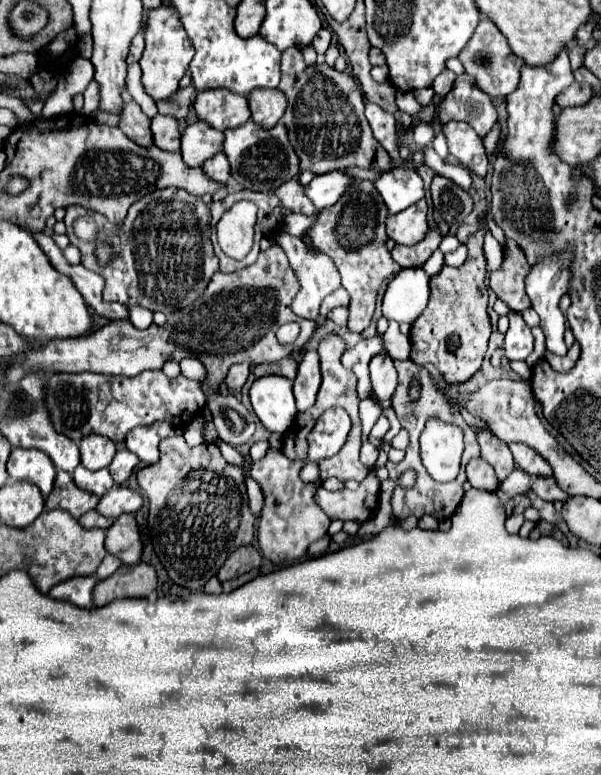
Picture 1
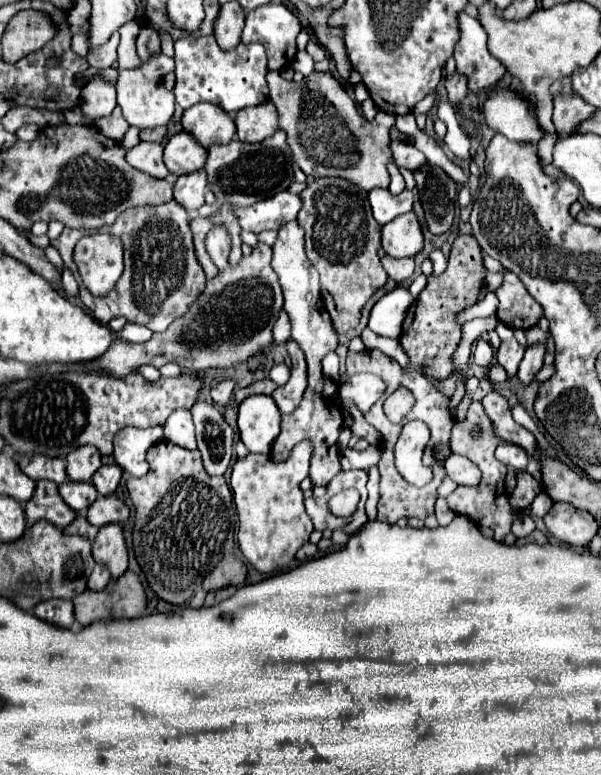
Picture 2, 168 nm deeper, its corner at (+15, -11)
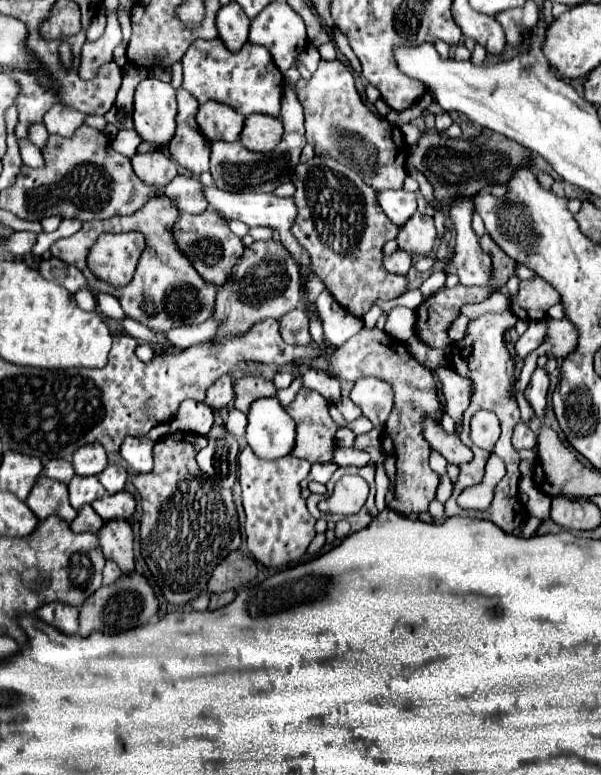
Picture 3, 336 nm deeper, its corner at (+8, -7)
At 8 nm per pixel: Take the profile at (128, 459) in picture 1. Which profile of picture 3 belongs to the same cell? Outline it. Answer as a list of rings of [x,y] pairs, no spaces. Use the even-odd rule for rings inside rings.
[[[108,465],[100,475],[98,475],[100,483],[106,487],[108,493],[118,493],[124,489],[126,483],[126,469],[120,465]]]

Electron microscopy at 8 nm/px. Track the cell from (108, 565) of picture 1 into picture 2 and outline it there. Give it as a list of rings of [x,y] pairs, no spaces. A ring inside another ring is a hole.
[[[97,565],[97,567],[93,569],[89,581],[87,581],[87,587],[93,589],[93,591],[101,591],[101,589],[109,583],[109,579],[111,579],[109,569],[107,569],[105,565]]]

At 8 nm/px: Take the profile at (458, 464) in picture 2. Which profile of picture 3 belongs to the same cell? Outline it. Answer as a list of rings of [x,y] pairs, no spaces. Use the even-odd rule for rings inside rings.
[[[424,421],[424,437],[436,451],[440,451],[446,457],[448,463],[464,465],[464,463],[470,463],[474,457],[470,447],[466,447],[456,435],[446,435],[440,423]]]

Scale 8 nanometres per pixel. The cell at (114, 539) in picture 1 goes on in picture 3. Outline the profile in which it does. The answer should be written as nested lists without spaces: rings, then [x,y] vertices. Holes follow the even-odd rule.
[[[124,519],[104,523],[98,539],[104,557],[118,563],[122,573],[130,573],[134,569],[134,533]]]

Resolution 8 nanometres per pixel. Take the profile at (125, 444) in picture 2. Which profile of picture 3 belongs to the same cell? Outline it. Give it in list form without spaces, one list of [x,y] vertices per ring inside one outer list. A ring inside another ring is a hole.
[[[160,423],[146,435],[126,437],[120,447],[120,455],[124,457],[124,461],[130,465],[134,473],[150,473],[152,471],[152,447],[160,437],[168,433],[170,433],[168,423]]]

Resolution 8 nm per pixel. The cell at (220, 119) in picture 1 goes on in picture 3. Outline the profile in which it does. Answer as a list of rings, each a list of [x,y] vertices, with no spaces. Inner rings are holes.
[[[216,101],[200,105],[196,121],[200,125],[200,131],[208,137],[208,141],[214,141],[214,137],[226,137],[226,141],[236,141],[244,127],[244,117],[240,113]]]

